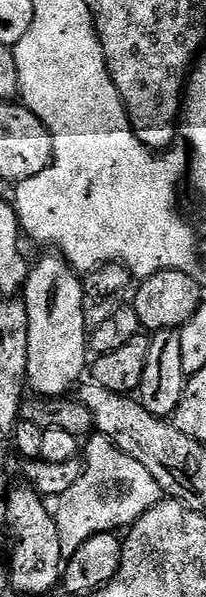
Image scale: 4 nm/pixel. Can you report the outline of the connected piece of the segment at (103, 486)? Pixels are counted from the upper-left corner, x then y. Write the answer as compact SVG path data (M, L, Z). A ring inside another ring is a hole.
M92 435L85 444L81 478L77 478L77 482L65 490L60 503L63 505L53 512L57 534L61 534L61 554L65 558L77 554L77 550L81 550L81 546L85 546L85 542L97 534L118 533L119 528L130 529L150 508L160 504L164 496L157 478L153 478L153 474L149 474L149 470L145 470L137 458L129 458L129 454L121 451L109 438Z

